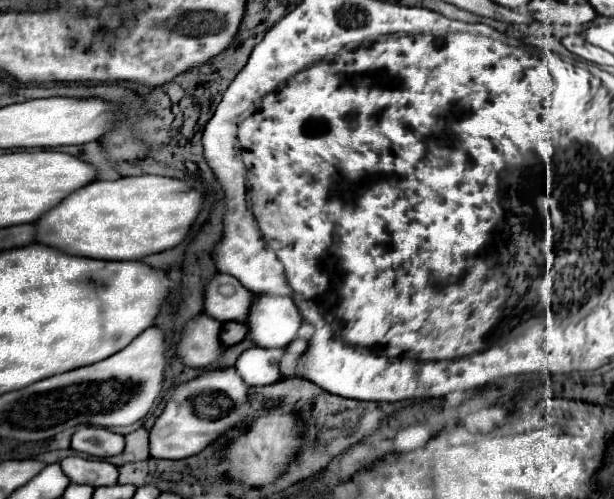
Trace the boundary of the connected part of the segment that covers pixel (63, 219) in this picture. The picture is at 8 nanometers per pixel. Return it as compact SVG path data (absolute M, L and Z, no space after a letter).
M127 176L113 182L95 180L89 186L83 186L75 194L69 194L65 202L49 210L37 220L37 242L47 246L57 246L69 254L97 258L97 260L141 260L145 256L165 252L169 248L179 246L191 226L199 218L203 208L203 194L193 190L185 180L167 178L167 176Z

